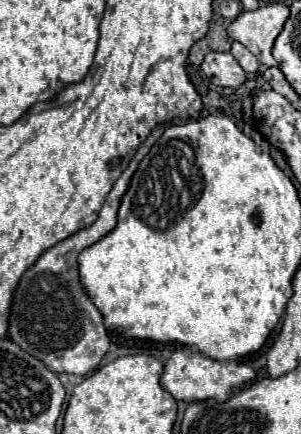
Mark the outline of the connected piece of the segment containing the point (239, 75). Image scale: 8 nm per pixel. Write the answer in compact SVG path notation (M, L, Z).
M208 53L200 65L204 75L214 83L222 87L240 87L246 79L244 69L238 65L238 61L230 53Z

